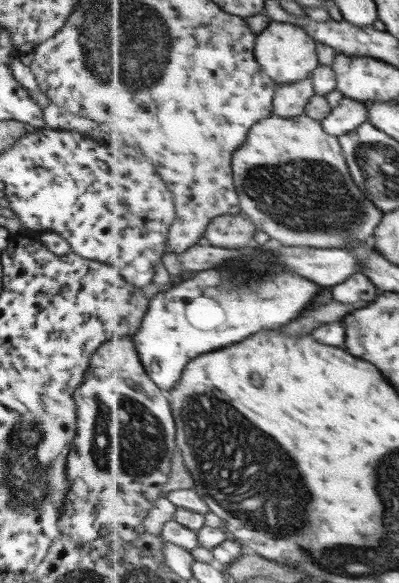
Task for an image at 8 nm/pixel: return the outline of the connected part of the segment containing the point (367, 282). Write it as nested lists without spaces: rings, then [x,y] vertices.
[[[363,272],[355,273],[346,282],[332,287],[332,297],[343,303],[373,302],[379,295],[379,289]]]

